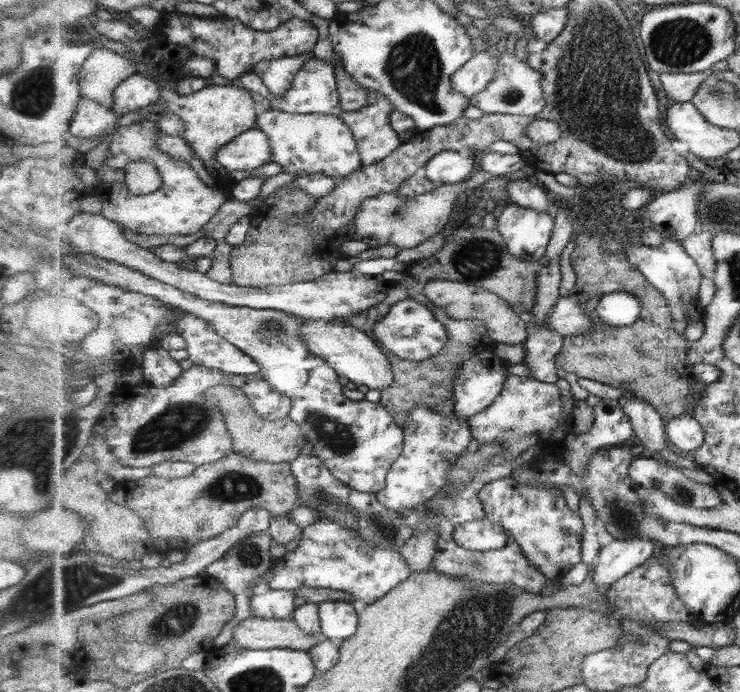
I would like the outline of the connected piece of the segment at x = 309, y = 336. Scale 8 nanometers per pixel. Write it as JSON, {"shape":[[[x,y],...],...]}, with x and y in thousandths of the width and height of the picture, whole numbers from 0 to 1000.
{"shape":[[[412,462],[405,488],[420,507],[428,512],[457,538],[481,556],[492,555],[499,562],[516,565],[531,555],[531,535],[523,512],[486,475],[454,464]]]}

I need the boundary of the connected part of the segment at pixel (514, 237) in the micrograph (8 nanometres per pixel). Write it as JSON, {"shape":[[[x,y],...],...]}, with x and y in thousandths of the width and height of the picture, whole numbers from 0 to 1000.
{"shape":[[[691,293],[672,311],[670,329],[685,345],[691,368],[726,377],[739,367],[749,342],[750,314]]]}

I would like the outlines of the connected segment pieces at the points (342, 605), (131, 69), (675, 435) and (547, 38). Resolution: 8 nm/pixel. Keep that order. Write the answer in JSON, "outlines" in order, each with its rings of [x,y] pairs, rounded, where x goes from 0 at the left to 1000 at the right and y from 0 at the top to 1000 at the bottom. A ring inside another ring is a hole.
{"outlines":[[[[435,870],[431,873],[434,913],[442,923],[478,921],[484,913],[486,876],[473,870]]],[[[142,68],[128,69],[107,103],[111,139],[153,158],[155,129],[185,105],[185,94],[169,79]]],[[[935,595],[920,598],[918,604],[901,611],[903,636],[920,652],[943,650],[953,642],[954,630],[947,610],[936,603]]],[[[755,10],[718,22],[712,32],[720,39],[726,58],[741,65],[747,61],[769,32],[769,13]]]]}

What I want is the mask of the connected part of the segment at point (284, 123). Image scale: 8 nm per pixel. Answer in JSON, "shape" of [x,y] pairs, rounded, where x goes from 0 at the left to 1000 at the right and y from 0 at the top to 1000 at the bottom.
{"shape":[[[365,158],[350,160],[347,182],[366,201],[369,233],[382,240],[382,249],[401,254],[436,250],[453,256],[453,260],[458,263],[458,256],[466,257],[492,238],[478,191],[476,185],[472,185],[472,179],[464,176],[461,171],[439,165],[401,166]]]}

